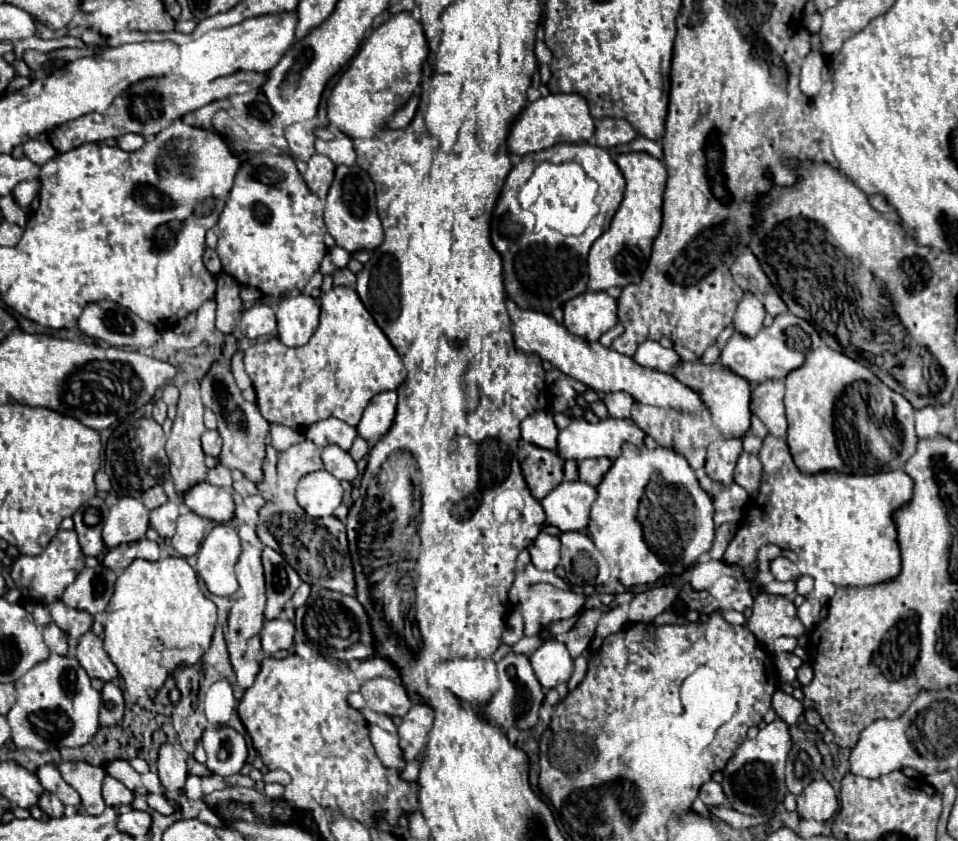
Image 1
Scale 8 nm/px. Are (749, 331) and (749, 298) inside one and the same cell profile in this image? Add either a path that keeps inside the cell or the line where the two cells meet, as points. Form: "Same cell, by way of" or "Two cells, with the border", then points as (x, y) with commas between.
Same cell, by way of (747, 315)

